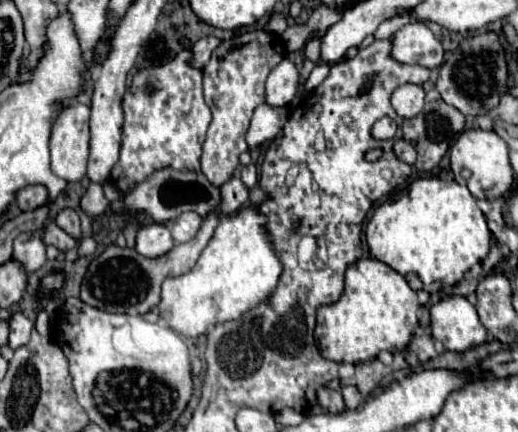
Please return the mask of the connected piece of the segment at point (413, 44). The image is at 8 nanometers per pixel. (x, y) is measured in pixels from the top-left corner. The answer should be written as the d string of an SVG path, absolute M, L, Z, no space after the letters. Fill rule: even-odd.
M409 22L397 30L393 40L393 58L405 64L437 68L443 62L443 46L425 22Z

